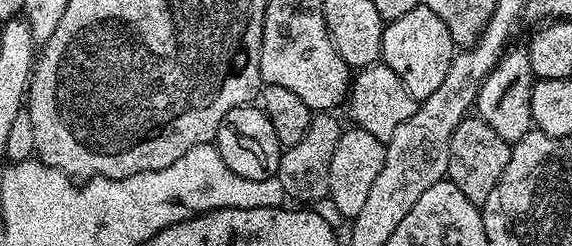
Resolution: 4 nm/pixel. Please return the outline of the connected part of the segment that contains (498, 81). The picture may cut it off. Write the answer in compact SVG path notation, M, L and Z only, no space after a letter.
M524 48L505 51L497 65L482 81L475 104L476 116L484 119L487 127L499 134L499 139L515 143L534 128L531 115L531 91L535 80L531 59Z

